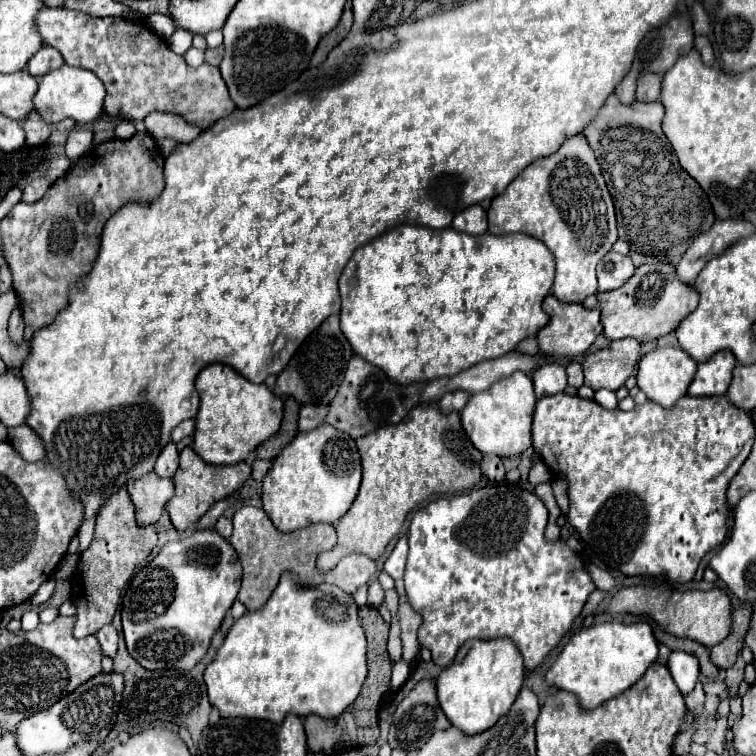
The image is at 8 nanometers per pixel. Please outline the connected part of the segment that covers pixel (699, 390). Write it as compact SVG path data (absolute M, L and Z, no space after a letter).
M721 350L711 360L699 364L697 374L689 386L691 396L723 396L731 384L731 372L737 360L733 352Z

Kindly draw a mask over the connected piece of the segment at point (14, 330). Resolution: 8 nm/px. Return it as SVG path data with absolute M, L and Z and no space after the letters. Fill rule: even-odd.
M19 306L11 312L11 318L9 318L9 336L11 336L11 340L23 342L23 312L21 312Z

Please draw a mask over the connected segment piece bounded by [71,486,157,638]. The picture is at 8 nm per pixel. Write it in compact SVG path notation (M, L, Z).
M127 486L119 488L119 492L111 496L111 500L107 500L107 504L99 510L93 540L89 548L81 552L79 566L73 576L71 600L77 606L77 624L73 630L75 638L95 634L101 626L111 624L123 588L135 576L137 568L145 562L145 558L151 554L155 544L157 544L155 528L137 526Z

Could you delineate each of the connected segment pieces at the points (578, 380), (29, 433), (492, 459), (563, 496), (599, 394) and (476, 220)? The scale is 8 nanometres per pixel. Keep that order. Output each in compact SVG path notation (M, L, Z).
M569 362L565 370L567 370L567 376L569 376L569 384L571 386L575 386L575 388L583 386L583 368L581 368L579 362Z
M27 424L9 430L9 442L23 456L23 460L41 460L47 456L41 436Z
M484 455L481 462L481 471L483 472L483 476L487 477L492 482L505 482L506 470L502 464L501 458L498 456Z
M555 480L553 482L553 492L555 492L555 500L557 500L557 504L559 504L559 508L561 508L561 512L565 514L567 512L567 508L569 508L569 498L567 498L567 488L565 488L565 480Z
M597 390L595 392L595 402L601 404L603 408L607 408L607 410L617 408L617 398L615 398L615 392L611 392L611 390Z
M473 204L471 208L465 208L463 212L459 212L459 216L455 216L453 228L459 232L471 234L471 236L485 234L487 232L487 214L479 204Z

